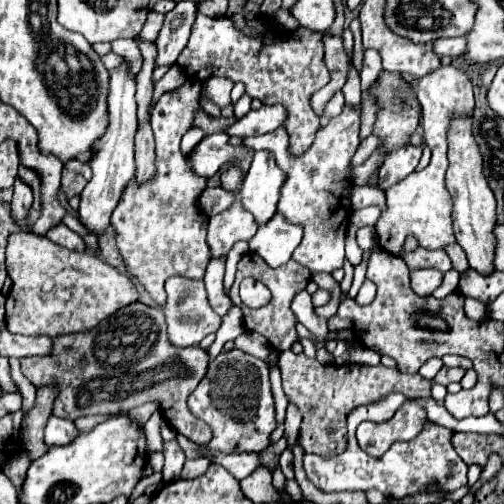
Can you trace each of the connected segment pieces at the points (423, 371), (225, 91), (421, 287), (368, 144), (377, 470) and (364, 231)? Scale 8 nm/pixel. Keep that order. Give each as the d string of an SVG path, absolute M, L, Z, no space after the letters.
M432 358L423 364L419 369L419 374L426 379L432 379L442 368L443 362L439 358Z
M210 78L208 82L202 82L202 92L198 98L198 104L202 104L202 98L214 102L220 108L232 106L230 100L230 90L232 90L232 80L224 80L224 78Z
M432 268L410 270L410 282L412 282L412 290L418 296L428 296L442 284L442 272Z
M373 134L368 136L366 140L362 140L362 144L360 144L360 150L354 154L354 160L352 160L352 164L354 166L362 166L370 156L372 156L372 152L378 148L378 144L380 144L380 140L376 138Z
M390 394L384 400L370 404L370 406L358 406L354 412L348 414L348 448L346 452L342 452L340 456L334 458L316 458L314 454L304 454L302 464L304 464L304 472L308 476L308 480L324 490L324 492L342 492L342 490L370 490L376 488L380 490L386 498L404 498L416 492L422 492L426 488L426 484L430 482L438 482L438 486L442 490L456 490L460 486L468 484L466 472L468 466L466 462L462 462L462 458L456 454L454 446L452 446L452 436L454 432L450 428L444 428L436 422L426 420L422 426L422 432L412 438L410 442L398 442L392 444L388 448L388 452L380 458L374 458L370 454L366 454L358 442L356 442L356 426L364 420L372 420L372 422L384 422L388 420L402 404L406 402L406 396L402 394Z
M360 228L356 232L356 240L362 250L370 250L372 248L372 228Z

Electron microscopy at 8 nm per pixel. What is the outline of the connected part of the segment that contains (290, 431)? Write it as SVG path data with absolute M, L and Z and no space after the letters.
M292 403L288 404L286 411L286 418L284 421L285 431L284 436L286 437L288 445L287 449L292 450L295 444L295 441L298 437L298 432L300 428L300 423L302 421L302 416L298 408L296 408Z

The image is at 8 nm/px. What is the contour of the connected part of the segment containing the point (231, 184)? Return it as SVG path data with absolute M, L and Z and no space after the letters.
M230 166L224 174L222 174L222 188L238 188L238 184L242 182L242 172L238 166Z

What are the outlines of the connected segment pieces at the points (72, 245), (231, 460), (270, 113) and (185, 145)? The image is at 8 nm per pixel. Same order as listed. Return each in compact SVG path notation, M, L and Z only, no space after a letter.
M58 224L58 226L54 226L52 230L48 230L46 238L58 242L60 246L64 246L64 248L68 248L68 250L76 250L76 252L86 250L84 240L82 240L76 232L72 232L66 224Z
M212 452L208 458L216 464L222 464L238 480L246 478L248 474L252 474L252 470L256 466L260 466L258 454L218 454L218 452Z
M262 104L258 110L250 110L242 120L236 120L228 126L226 134L230 136L258 136L268 134L274 128L280 128L288 116L288 110L282 104Z
M190 128L190 132L186 132L186 136L182 138L182 154L184 158L188 158L192 154L192 150L202 142L204 132L200 128Z

